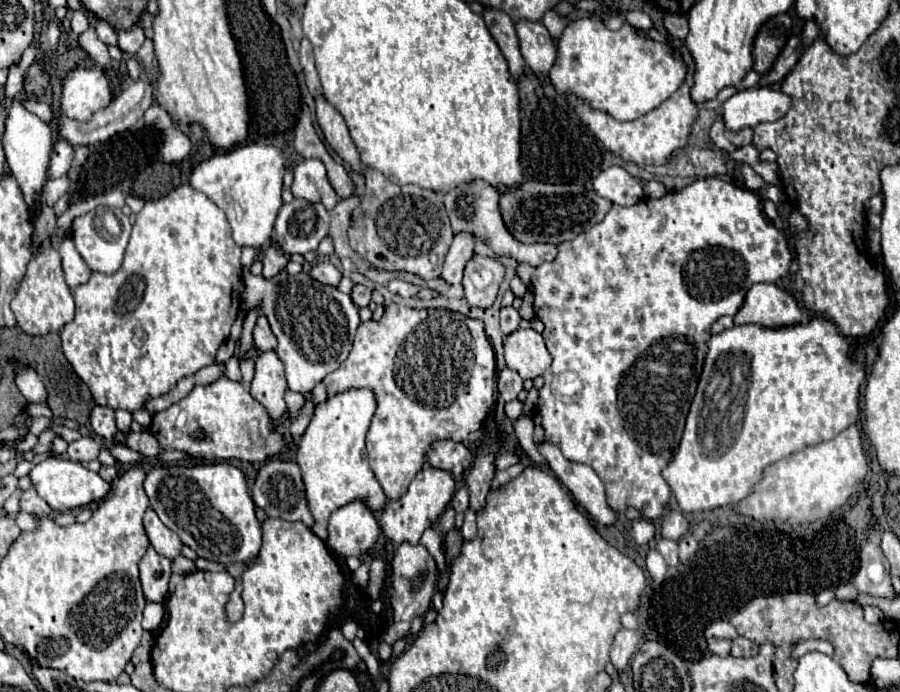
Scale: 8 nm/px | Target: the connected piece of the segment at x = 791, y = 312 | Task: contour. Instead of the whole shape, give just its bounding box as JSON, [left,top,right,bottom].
[734,284,802,326]

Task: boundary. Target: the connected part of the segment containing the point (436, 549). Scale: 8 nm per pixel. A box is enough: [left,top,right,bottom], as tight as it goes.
[420,528,446,571]

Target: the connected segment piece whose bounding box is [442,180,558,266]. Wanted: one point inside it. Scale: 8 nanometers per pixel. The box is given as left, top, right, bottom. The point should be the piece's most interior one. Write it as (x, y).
(473, 207)

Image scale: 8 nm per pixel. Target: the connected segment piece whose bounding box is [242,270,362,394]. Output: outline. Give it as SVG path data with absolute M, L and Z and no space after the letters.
M244 270L244 274L242 274L242 308L250 310L256 304L262 306L262 314L266 314L266 318L272 326L272 332L278 338L276 354L286 368L288 388L292 392L300 392L300 394L312 392L314 386L318 382L322 382L328 372L334 372L346 360L346 356L352 350L352 340L354 340L356 328L362 322L360 314L358 314L358 308L348 294L340 292L334 286L316 282L306 272L290 276L286 270L282 270L280 274L276 274L276 278L266 280L262 276L252 276L250 270Z

